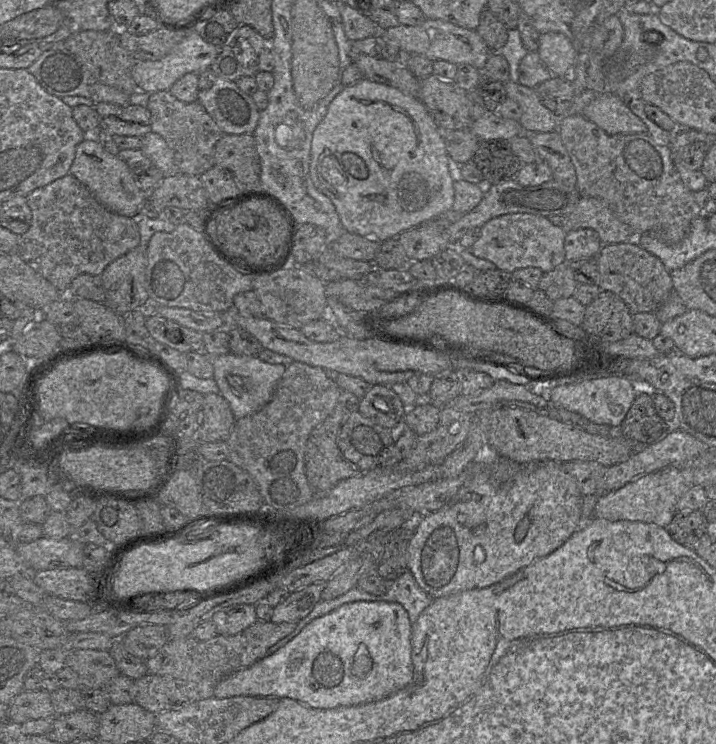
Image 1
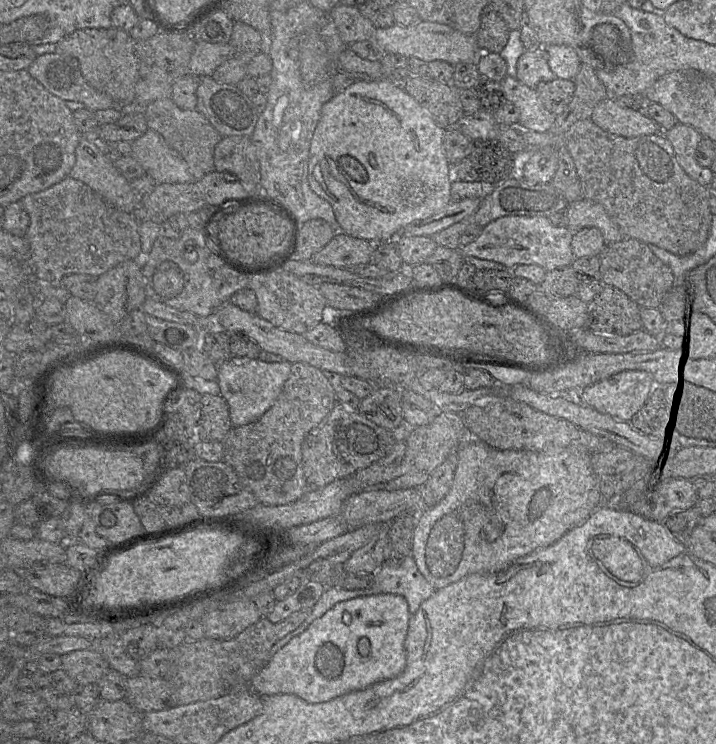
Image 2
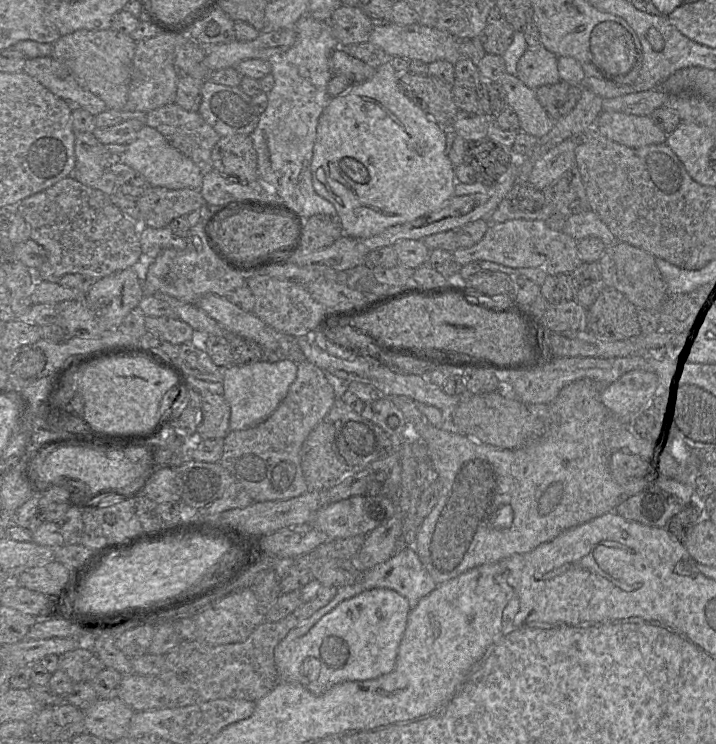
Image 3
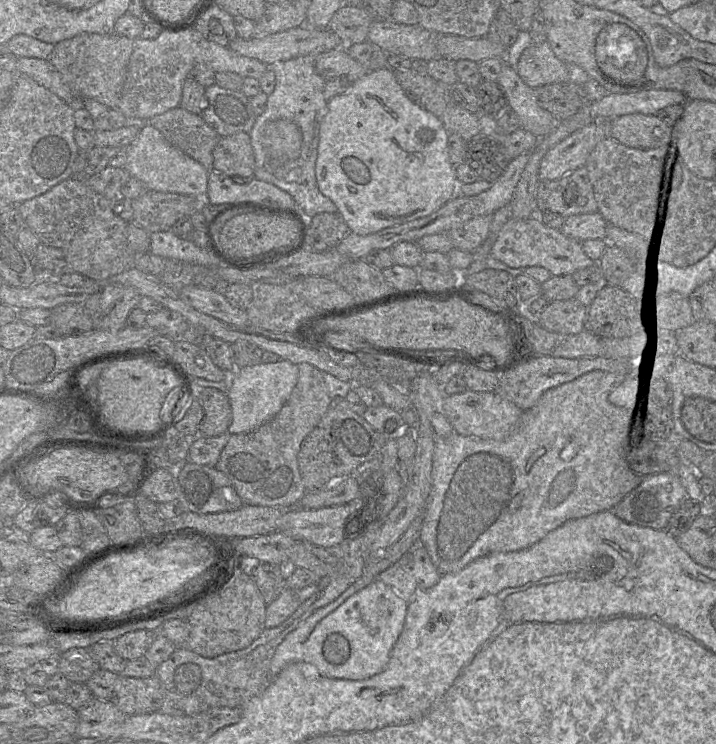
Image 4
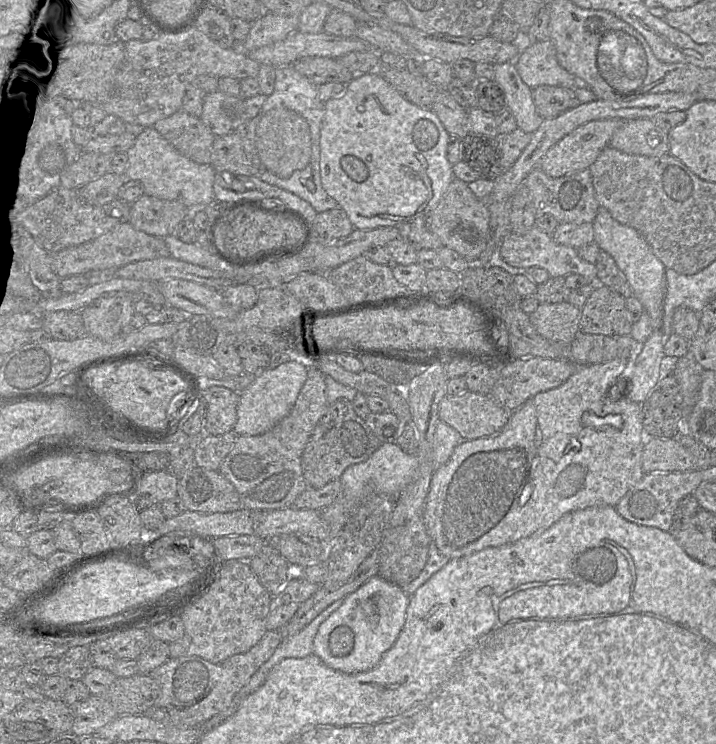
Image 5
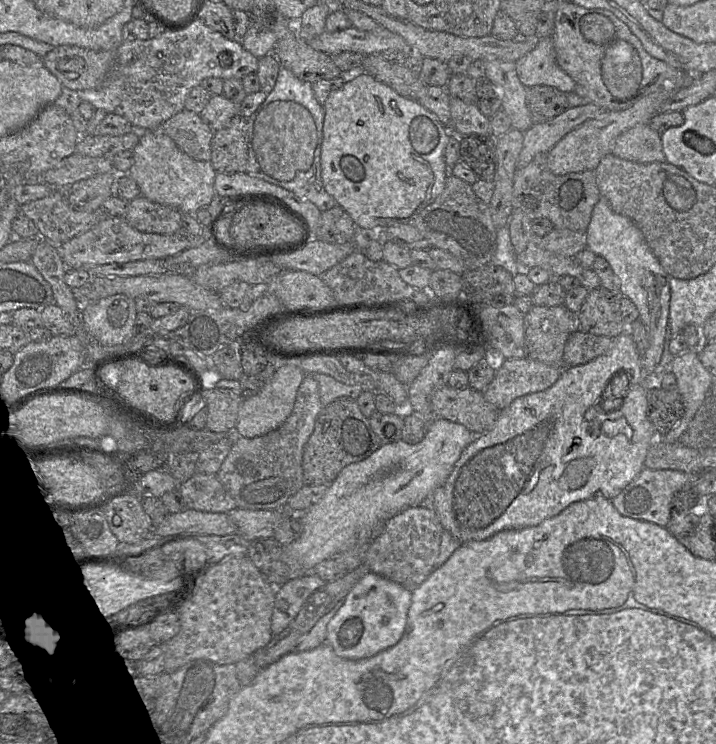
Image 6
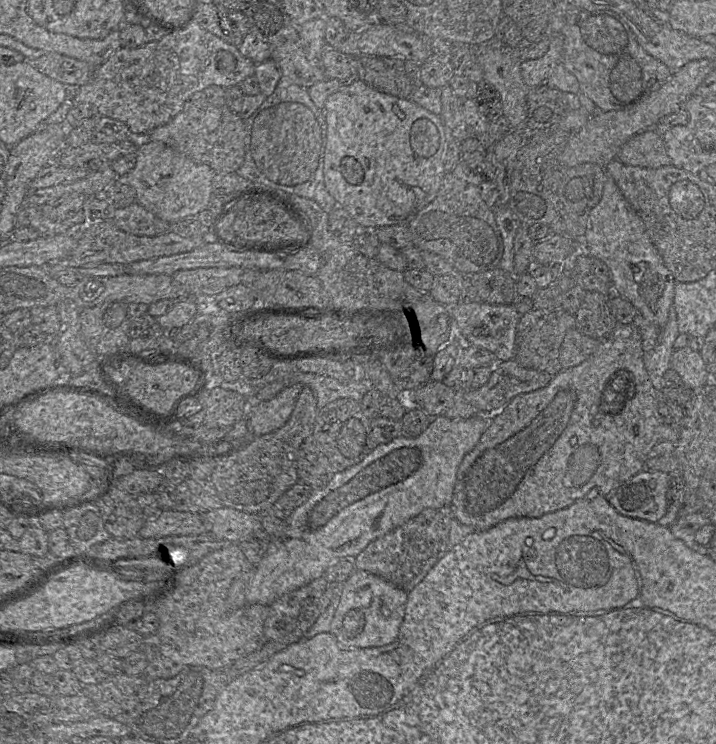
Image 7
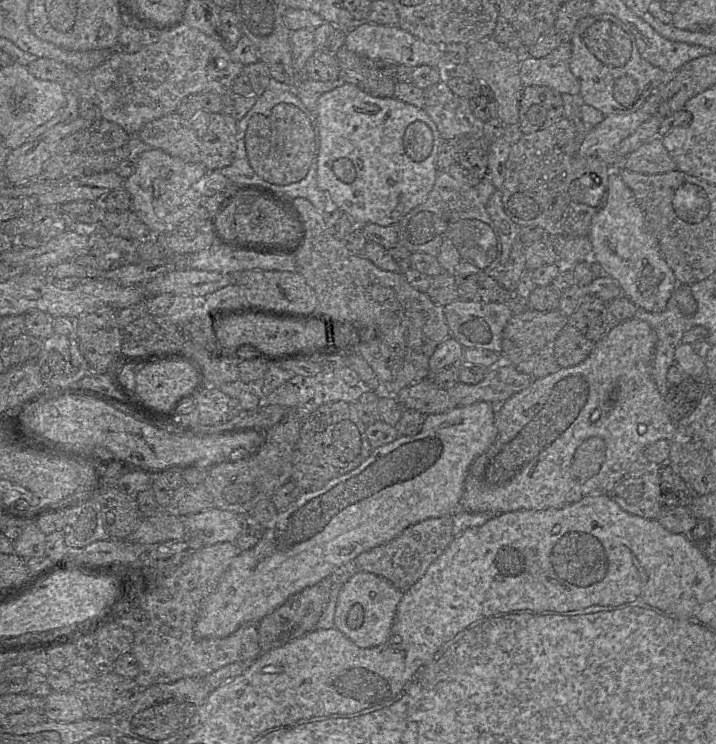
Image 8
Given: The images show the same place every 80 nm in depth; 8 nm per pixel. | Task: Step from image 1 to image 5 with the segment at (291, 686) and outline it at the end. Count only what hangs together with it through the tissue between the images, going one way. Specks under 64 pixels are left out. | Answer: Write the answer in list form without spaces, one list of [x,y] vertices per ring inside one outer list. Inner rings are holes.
[[[379,575],[371,577],[357,590],[347,595],[336,609],[318,628],[313,641],[312,654],[327,666],[348,674],[371,670],[397,640],[406,619],[410,596],[399,585]]]

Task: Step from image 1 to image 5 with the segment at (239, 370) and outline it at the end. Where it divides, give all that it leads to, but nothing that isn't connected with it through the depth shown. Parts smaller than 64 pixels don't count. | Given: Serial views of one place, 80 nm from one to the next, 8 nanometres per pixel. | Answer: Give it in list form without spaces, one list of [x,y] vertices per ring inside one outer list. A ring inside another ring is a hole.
[[[295,361],[264,369],[255,375],[253,382],[239,393],[237,421],[232,432],[236,436],[256,436],[271,430],[290,413],[306,378],[307,367]]]

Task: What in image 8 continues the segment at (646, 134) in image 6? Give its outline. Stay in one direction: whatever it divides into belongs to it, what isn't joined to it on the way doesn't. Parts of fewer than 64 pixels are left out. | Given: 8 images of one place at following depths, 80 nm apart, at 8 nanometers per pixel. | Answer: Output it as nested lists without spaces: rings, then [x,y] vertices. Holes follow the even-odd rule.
[[[657,136],[630,153],[623,162],[623,168],[645,174],[660,174],[677,169],[675,162],[665,148],[662,137]]]

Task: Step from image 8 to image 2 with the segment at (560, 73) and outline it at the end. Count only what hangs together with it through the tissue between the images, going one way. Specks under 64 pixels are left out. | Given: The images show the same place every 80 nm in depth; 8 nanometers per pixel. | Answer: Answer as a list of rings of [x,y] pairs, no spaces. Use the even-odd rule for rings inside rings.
[[[541,46],[525,51],[518,59],[516,78],[531,89],[535,89],[539,83],[557,79],[549,67],[546,48]]]

